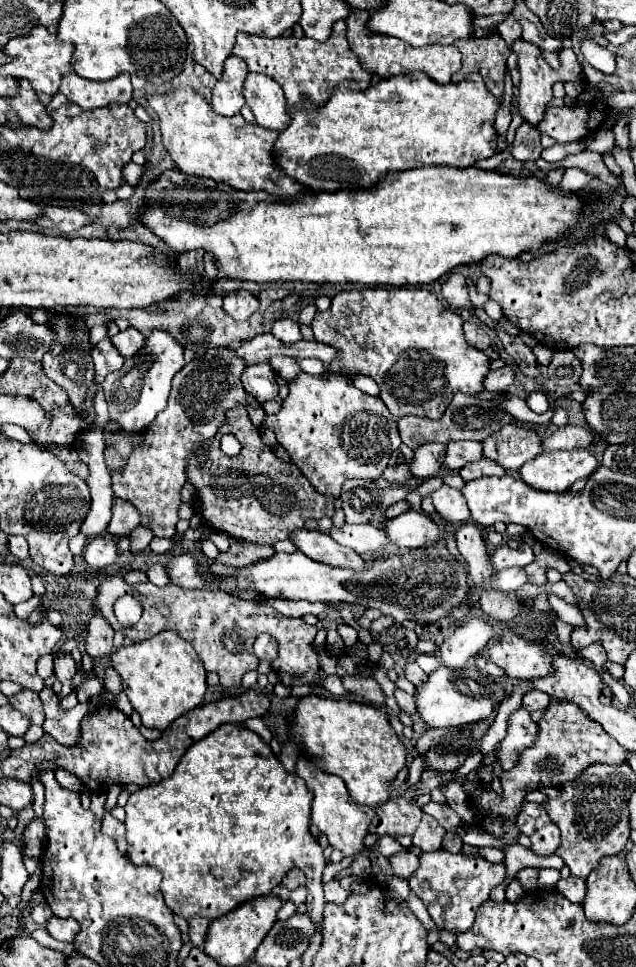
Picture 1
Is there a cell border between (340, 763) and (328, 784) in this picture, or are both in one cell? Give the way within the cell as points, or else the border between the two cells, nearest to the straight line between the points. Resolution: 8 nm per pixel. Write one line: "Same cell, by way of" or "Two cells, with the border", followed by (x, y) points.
Two cells, with the border (303, 756), (312, 759), (321, 771), (341, 777), (353, 801), (361, 805), (375, 807)

